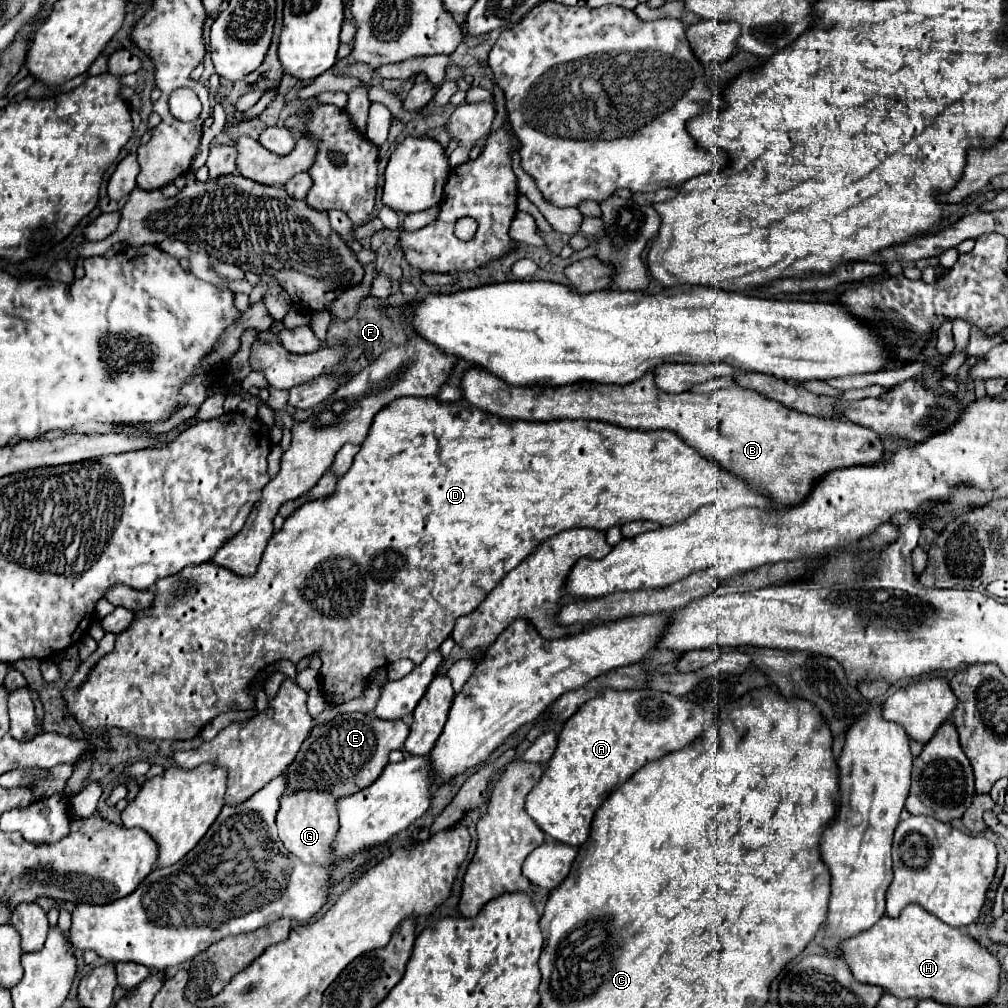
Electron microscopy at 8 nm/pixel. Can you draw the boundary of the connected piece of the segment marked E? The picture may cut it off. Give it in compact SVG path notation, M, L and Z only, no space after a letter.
M363 712L341 714L333 722L313 728L307 736L297 758L287 768L287 790L319 788L329 790L335 798L355 794L377 780L389 762L389 752L403 748L407 734L409 726L403 720L379 720Z

